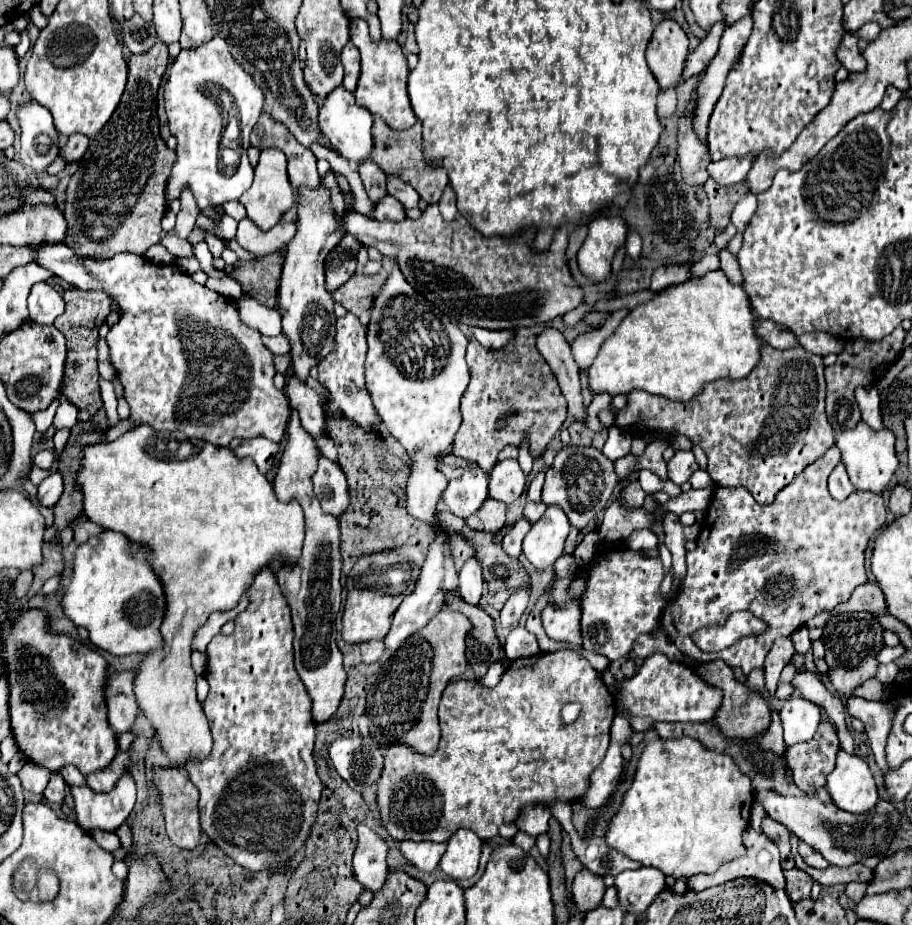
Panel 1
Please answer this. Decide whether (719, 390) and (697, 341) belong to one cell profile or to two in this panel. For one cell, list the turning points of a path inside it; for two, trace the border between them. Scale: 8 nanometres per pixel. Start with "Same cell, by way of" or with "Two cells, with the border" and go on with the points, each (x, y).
Two cells, with the border (694, 400), (698, 395), (701, 395), (701, 392), (708, 383), (713, 383), (718, 379), (731, 379), (732, 381), (745, 379)

